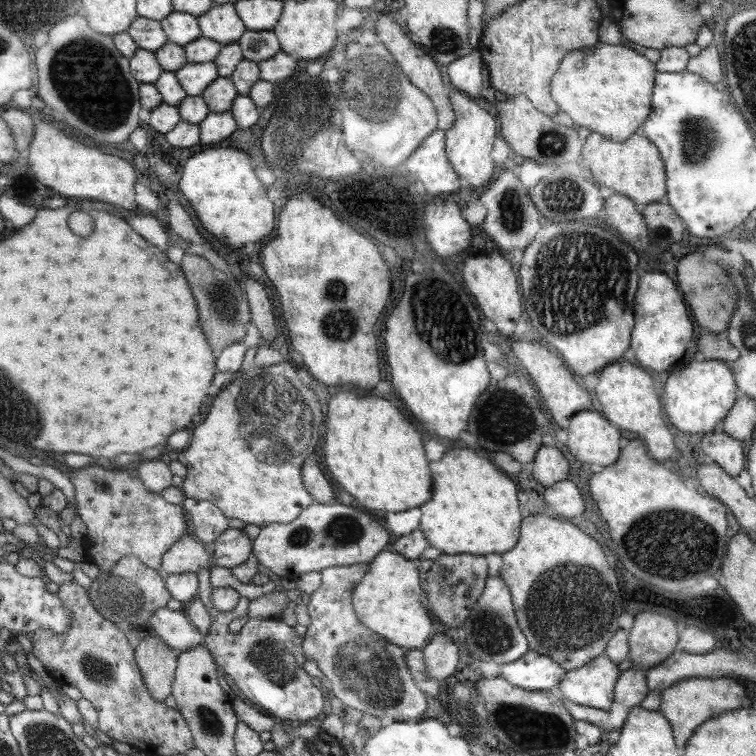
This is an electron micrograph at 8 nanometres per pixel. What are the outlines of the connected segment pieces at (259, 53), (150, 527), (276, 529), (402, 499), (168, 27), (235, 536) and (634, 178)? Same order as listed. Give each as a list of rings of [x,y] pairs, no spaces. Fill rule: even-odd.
[[[246,30],[242,38],[237,42],[243,52],[243,58],[260,63],[273,59],[281,51],[281,42],[277,34],[272,31]]]
[[[98,466],[77,469],[76,472],[69,474],[69,477],[74,485],[76,510],[87,529],[84,543],[86,556],[98,566],[100,571],[110,572],[118,560],[132,555],[160,572],[166,552],[176,545],[183,535],[188,534],[186,514],[182,505],[170,504],[161,493],[153,493],[146,488],[141,478],[130,477],[127,473],[124,474],[124,471],[108,472]]]
[[[315,502],[292,523],[265,526],[254,540],[254,556],[283,582],[289,582],[306,572],[370,562],[386,548],[388,540],[388,530],[378,526],[374,518],[364,512],[344,504],[328,506]]]
[[[342,392],[330,400],[328,416],[330,420],[326,420],[326,442],[324,442],[324,458],[328,472],[362,506],[393,514],[404,512],[408,508],[416,508],[432,498],[432,476],[428,460],[424,456],[422,436],[400,414],[396,406],[392,406],[384,398],[358,398],[350,392]]]
[[[176,11],[159,21],[168,40],[180,46],[186,46],[201,37],[197,16]]]
[[[228,527],[215,543],[214,562],[224,568],[240,567],[252,552],[252,542],[244,530]]]
[[[640,132],[624,142],[614,142],[601,134],[591,133],[584,140],[583,158],[600,184],[628,196],[640,213],[648,204],[665,201],[668,195],[668,172],[661,151]]]

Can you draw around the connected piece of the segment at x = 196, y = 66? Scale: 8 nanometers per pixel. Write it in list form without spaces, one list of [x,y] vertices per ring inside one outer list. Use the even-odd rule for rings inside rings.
[[[215,62],[187,63],[175,73],[187,96],[201,96],[206,87],[220,76]]]

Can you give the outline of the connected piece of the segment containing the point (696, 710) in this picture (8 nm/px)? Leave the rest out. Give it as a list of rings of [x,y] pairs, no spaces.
[[[728,676],[720,678],[686,678],[686,680],[678,680],[677,684],[661,691],[659,710],[665,714],[670,724],[673,725],[676,744],[685,748],[702,723],[721,715],[722,712],[740,708],[744,696],[746,696],[744,688],[736,682],[736,679]]]

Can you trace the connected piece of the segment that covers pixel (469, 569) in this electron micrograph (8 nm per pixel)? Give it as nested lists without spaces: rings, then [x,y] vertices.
[[[471,554],[442,555],[434,561],[426,577],[426,596],[430,598],[430,612],[434,612],[434,620],[442,622],[448,628],[460,628],[465,620],[472,614],[481,595],[485,592],[485,584],[488,582],[488,566],[482,556]]]

